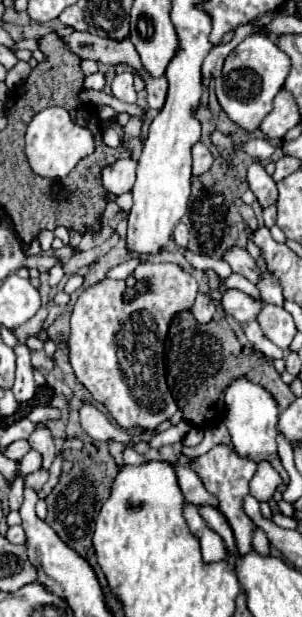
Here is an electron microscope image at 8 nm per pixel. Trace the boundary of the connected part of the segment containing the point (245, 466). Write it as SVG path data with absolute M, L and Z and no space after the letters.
M215 446L211 448L207 454L203 456L187 456L187 454L181 454L179 456L179 464L185 466L185 468L191 468L193 472L199 474L203 486L217 496L219 500L219 510L223 512L223 516L227 518L227 522L231 524L233 528L233 534L235 534L235 542L237 542L237 550L241 556L249 554L253 550L253 534L257 530L257 524L245 514L243 510L243 498L249 494L249 482L251 478L255 476L257 472L257 464L253 460L247 460L247 458L241 458L237 456L229 446Z

